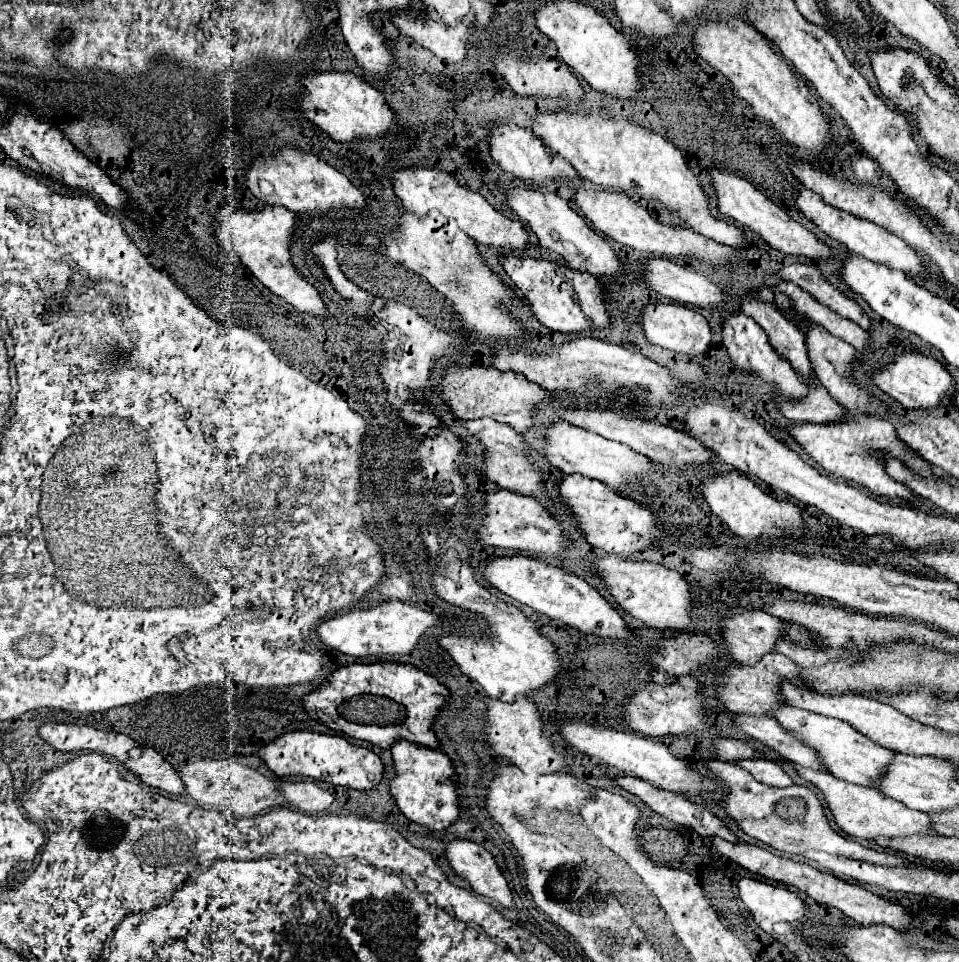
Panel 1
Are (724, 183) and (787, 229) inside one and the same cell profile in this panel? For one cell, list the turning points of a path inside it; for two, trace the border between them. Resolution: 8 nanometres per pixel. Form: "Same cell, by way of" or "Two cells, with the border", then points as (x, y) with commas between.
Same cell, by way of (736, 189), (756, 214)

